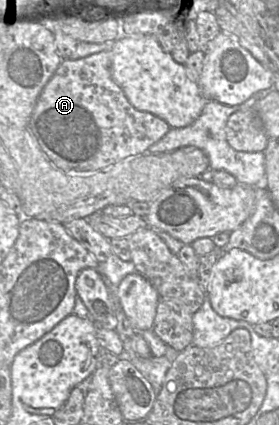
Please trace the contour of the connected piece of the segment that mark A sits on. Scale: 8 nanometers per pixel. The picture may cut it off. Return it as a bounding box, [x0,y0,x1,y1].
[29,51,170,173]

